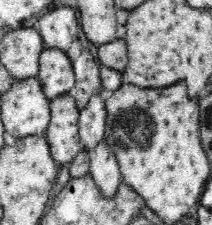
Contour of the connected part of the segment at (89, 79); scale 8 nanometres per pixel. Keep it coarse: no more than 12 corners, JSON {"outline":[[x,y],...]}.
{"outline":[[84,47],[73,62],[77,107],[101,88],[99,61]]}

